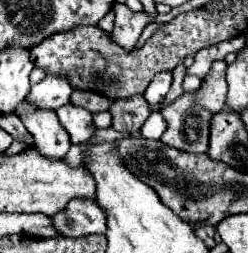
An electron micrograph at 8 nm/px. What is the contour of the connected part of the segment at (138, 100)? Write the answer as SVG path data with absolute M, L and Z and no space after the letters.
M131 97L129 101L115 101L109 111L113 115L113 127L117 131L131 131L131 133L139 133L143 121L151 113L145 97Z

